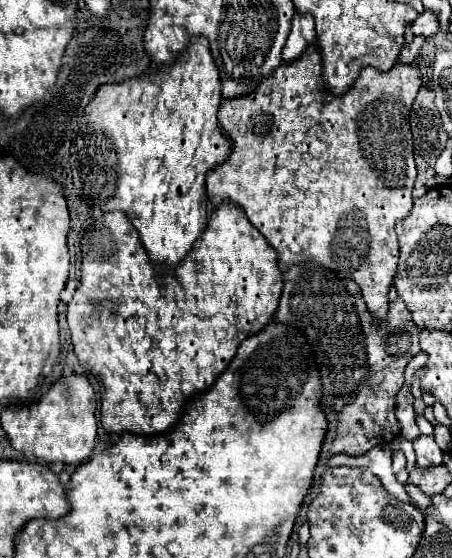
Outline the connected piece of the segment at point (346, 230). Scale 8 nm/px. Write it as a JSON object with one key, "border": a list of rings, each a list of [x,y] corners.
{"border":[[[313,42],[299,60],[291,62],[291,64],[281,64],[267,80],[263,80],[263,84],[257,86],[255,92],[241,96],[237,100],[225,100],[219,108],[219,124],[223,128],[223,132],[231,138],[233,148],[229,158],[217,166],[213,172],[207,174],[207,198],[209,202],[217,208],[223,202],[231,202],[237,204],[239,208],[243,208],[243,212],[247,214],[249,222],[259,228],[259,232],[269,240],[269,244],[277,250],[279,258],[279,268],[289,268],[289,264],[303,264],[303,262],[315,262],[319,266],[325,266],[329,270],[335,272],[343,272],[347,274],[353,282],[357,282],[357,286],[363,292],[365,304],[371,312],[371,316],[375,316],[375,320],[385,320],[387,316],[387,304],[389,304],[389,288],[393,286],[393,278],[397,272],[397,260],[399,260],[399,248],[397,248],[397,236],[395,236],[395,224],[403,218],[407,218],[411,214],[413,208],[413,184],[415,184],[415,162],[413,162],[413,138],[411,138],[411,130],[409,130],[409,110],[411,104],[415,100],[415,94],[421,86],[421,76],[419,76],[419,68],[415,64],[405,66],[405,64],[395,64],[389,72],[379,72],[371,66],[363,68],[359,78],[355,80],[355,84],[343,94],[343,96],[333,96],[331,92],[327,92],[323,88],[323,80],[321,80],[321,56],[317,50],[317,44]]]}

